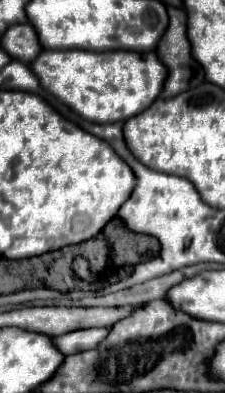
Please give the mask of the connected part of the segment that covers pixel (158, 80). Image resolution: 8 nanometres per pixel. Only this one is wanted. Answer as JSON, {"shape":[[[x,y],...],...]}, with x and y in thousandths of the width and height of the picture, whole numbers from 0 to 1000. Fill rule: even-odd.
{"shape":[[[191,130],[129,170],[227,242],[404,313],[520,313],[618,293],[707,247],[742,196],[689,130]]]}

